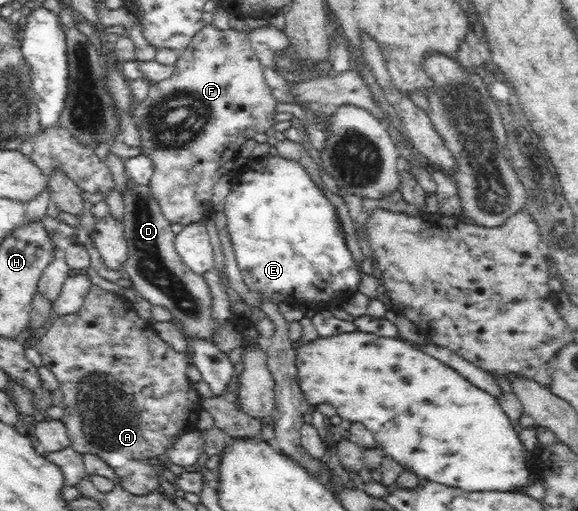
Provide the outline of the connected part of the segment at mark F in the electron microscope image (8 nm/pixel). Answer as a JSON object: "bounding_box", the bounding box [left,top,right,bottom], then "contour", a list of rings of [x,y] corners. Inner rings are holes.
{"bounding_box":[133,24,282,226],"contour":[[[206,24],[182,50],[179,61],[174,64],[174,74],[153,85],[149,97],[135,107],[133,115],[141,133],[142,154],[152,161],[154,167],[147,184],[163,216],[171,224],[184,226],[203,219],[203,215],[211,211],[211,193],[221,177],[221,161],[235,159],[246,141],[253,140],[258,133],[265,133],[282,118],[275,111],[277,103],[265,82],[262,65],[247,32],[231,28],[220,31],[212,24]]]}

